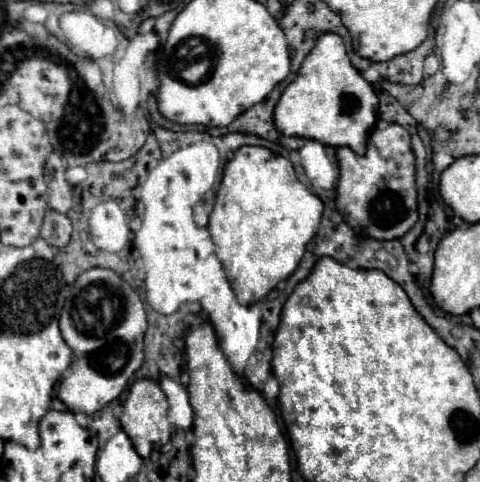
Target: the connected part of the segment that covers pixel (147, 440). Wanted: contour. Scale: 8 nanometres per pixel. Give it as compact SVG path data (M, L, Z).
M142 378L129 387L128 398L123 403L123 412L120 416L120 426L130 436L130 440L134 442L134 448L138 450L138 454L142 458L148 458L154 450L162 448L170 440L172 426L168 422L166 412L168 412L168 402L166 402L166 396L158 382L154 382L150 378Z

